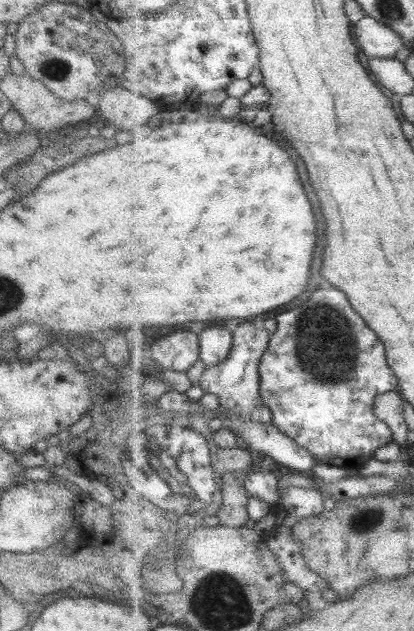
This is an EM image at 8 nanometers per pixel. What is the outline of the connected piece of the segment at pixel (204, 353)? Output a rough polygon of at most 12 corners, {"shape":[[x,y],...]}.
{"shape":[[209,325],[200,333],[207,367],[227,360],[234,346],[231,326]]}

